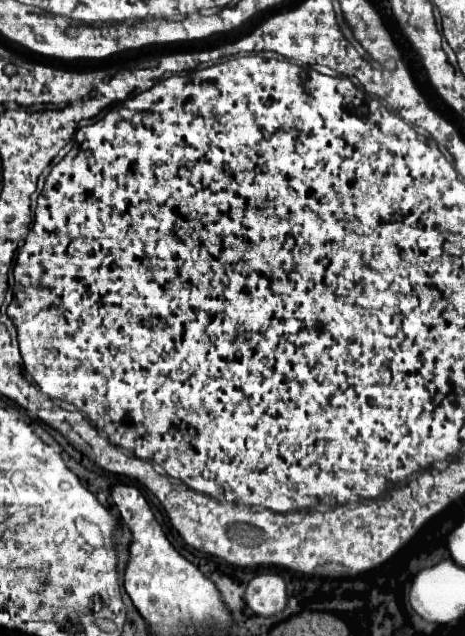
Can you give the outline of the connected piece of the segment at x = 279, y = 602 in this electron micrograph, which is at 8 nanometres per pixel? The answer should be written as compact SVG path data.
M261 573L247 585L247 605L261 617L271 617L287 607L285 581L275 573Z

